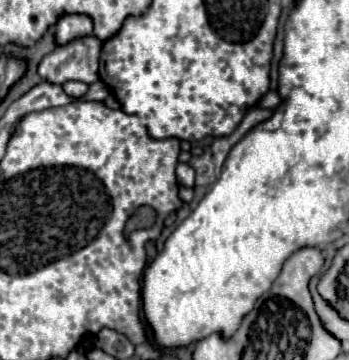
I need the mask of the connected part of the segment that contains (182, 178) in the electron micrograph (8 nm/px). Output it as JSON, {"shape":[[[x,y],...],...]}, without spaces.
{"shape":[[[179,163],[179,165],[177,165],[177,179],[179,179],[179,185],[183,185],[183,187],[193,187],[195,171],[193,171],[187,163]]]}

